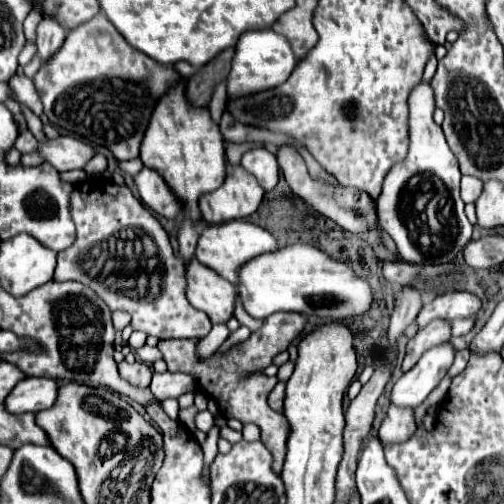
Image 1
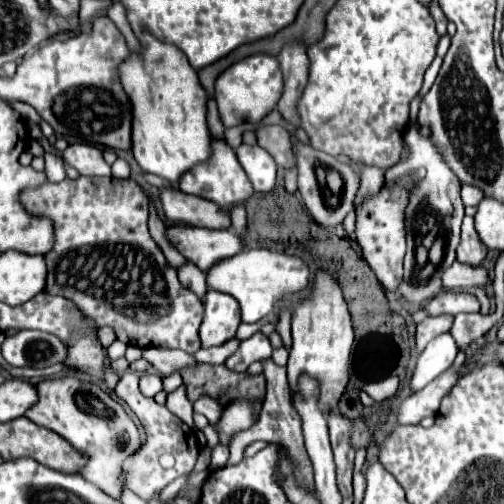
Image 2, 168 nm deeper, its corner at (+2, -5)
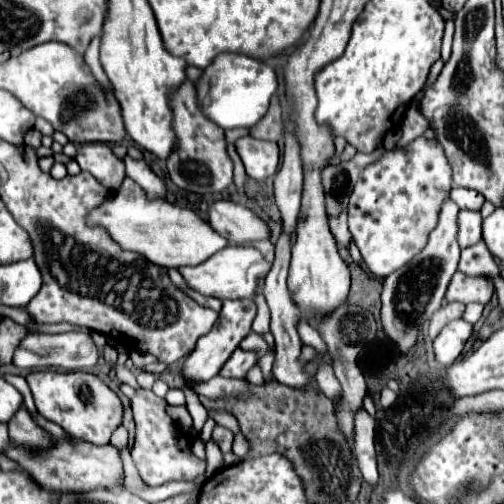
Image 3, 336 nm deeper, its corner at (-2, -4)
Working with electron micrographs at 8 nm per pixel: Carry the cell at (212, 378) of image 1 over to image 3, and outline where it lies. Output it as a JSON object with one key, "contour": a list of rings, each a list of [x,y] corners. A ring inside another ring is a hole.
{"contour":[[[216,425],[212,431],[212,439],[218,443],[218,447],[222,449],[222,453],[228,453],[232,449],[232,441],[234,441],[234,433],[222,425]]]}

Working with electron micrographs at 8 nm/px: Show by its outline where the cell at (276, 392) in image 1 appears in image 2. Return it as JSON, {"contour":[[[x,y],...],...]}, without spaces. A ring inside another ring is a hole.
{"contour":[[[272,358],[262,360],[264,366],[264,376],[268,380],[268,392],[266,392],[266,400],[262,406],[262,416],[260,420],[246,432],[240,432],[232,442],[230,442],[230,458],[226,464],[238,464],[242,460],[242,452],[244,448],[254,442],[254,440],[264,440],[264,442],[274,442],[282,446],[282,452],[286,452],[286,456],[290,456],[292,464],[302,464],[302,480],[306,480],[306,488],[310,488],[310,492],[314,492],[314,498],[318,498],[318,492],[314,488],[314,472],[312,472],[312,462],[306,454],[304,448],[304,438],[302,438],[302,426],[300,426],[300,416],[296,414],[294,406],[292,406],[292,396],[290,396],[290,388],[288,388],[288,380],[286,380],[286,368],[284,366],[276,366],[272,362]]]}

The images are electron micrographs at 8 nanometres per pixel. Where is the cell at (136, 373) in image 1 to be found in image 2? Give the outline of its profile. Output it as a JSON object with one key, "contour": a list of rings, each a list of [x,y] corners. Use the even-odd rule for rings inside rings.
{"contour":[[[124,372],[120,376],[120,382],[116,386],[116,396],[122,398],[130,410],[138,416],[138,420],[144,424],[146,440],[140,444],[138,452],[126,458],[122,472],[124,472],[124,486],[136,492],[140,498],[148,500],[156,490],[166,488],[174,478],[188,474],[196,460],[198,460],[198,440],[192,428],[188,428],[180,418],[176,418],[166,406],[160,406],[154,402],[154,398],[148,398],[138,388],[138,374],[136,372]]]}

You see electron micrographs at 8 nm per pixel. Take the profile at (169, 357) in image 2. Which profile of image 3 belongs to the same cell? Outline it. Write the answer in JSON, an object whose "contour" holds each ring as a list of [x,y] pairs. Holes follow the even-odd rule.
{"contour":[[[214,375],[208,381],[198,381],[192,385],[198,395],[206,397],[222,397],[222,395],[238,395],[248,391],[248,381],[246,379],[224,379],[222,375]]]}

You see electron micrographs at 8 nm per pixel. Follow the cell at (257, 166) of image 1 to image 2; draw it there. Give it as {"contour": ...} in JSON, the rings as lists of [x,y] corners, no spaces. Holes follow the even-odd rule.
{"contour":[[[240,144],[236,148],[236,156],[256,192],[270,192],[274,188],[276,164],[274,164],[274,158],[264,148],[256,144],[254,146]]]}

